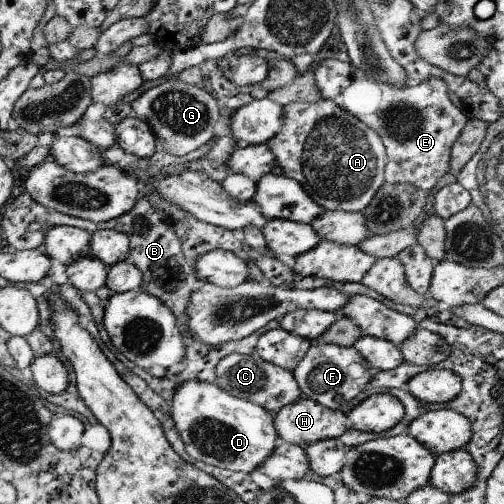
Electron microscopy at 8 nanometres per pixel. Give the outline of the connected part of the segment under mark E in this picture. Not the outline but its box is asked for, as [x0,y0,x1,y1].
[312,57,469,192]

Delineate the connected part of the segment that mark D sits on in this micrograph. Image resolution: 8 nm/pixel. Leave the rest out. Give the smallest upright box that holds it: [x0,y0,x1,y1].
[170,379,280,474]

